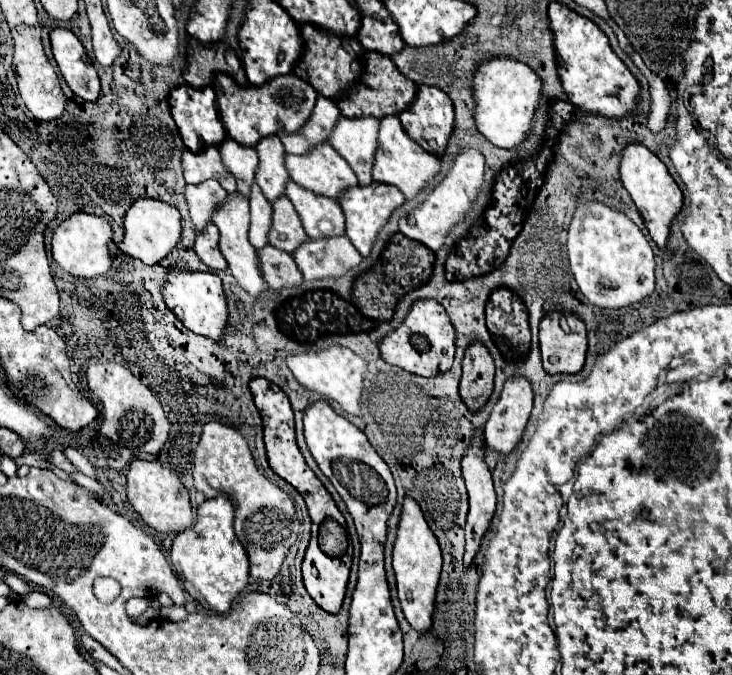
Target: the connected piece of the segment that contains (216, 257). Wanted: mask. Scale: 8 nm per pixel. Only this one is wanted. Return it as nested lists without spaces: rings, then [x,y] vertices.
[[[209,224],[203,232],[197,232],[195,252],[213,272],[227,270],[227,262],[225,262],[223,254],[219,252],[219,230],[217,230],[217,226]]]

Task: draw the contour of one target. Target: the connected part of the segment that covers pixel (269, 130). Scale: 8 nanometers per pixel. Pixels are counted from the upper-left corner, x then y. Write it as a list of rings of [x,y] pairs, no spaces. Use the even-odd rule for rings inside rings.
[[[217,74],[213,90],[217,90],[217,106],[227,134],[241,146],[251,148],[257,146],[259,140],[263,140],[265,136],[277,134],[281,130],[299,132],[307,124],[317,102],[317,92],[313,90],[313,86],[309,86],[295,74],[275,78],[273,82],[267,82],[263,88],[247,86],[245,90],[241,90],[227,74]]]

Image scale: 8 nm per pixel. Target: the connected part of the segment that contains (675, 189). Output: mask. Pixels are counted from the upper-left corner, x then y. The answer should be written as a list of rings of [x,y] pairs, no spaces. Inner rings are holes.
[[[629,144],[623,152],[625,154],[621,160],[621,182],[627,188],[627,192],[631,194],[653,242],[659,248],[665,248],[671,224],[677,218],[677,214],[681,214],[681,210],[683,210],[683,194],[679,190],[679,186],[675,184],[675,180],[671,178],[671,174],[667,172],[665,164],[653,152],[649,152],[645,146]]]

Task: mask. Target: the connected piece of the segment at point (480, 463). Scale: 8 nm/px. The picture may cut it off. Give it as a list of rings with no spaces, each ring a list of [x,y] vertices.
[[[477,434],[477,442],[473,442],[473,446],[469,448],[469,454],[465,454],[461,466],[463,466],[463,478],[465,478],[465,486],[469,492],[469,516],[467,516],[467,524],[465,524],[465,568],[469,568],[473,564],[473,558],[477,556],[479,548],[481,548],[481,540],[485,536],[485,532],[491,526],[493,514],[495,514],[495,506],[497,506],[497,498],[495,498],[495,490],[493,490],[493,480],[491,480],[491,472],[487,470],[487,464],[483,460],[483,452],[485,452],[485,444],[481,434]]]

